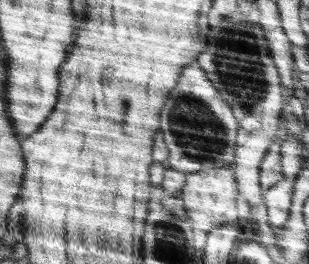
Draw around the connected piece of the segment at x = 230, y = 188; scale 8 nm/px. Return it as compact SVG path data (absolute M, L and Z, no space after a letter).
M234 167L229 169L206 169L189 176L189 186L183 190L183 200L187 202L188 218L191 218L193 227L203 232L217 230L239 218L240 185L237 182L237 172Z

